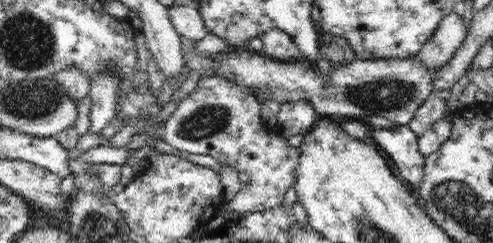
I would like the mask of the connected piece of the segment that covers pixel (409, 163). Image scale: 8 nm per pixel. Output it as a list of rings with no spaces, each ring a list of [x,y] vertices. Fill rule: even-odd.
[[[404,125],[395,127],[394,129],[371,128],[369,137],[377,142],[392,158],[396,167],[398,167],[399,178],[402,181],[408,181],[409,185],[418,187],[418,191],[414,190],[412,194],[418,198],[418,202],[421,205],[419,200],[419,185],[422,183],[422,178],[424,177],[425,155],[422,155],[419,148],[419,135],[416,135],[408,125]]]

